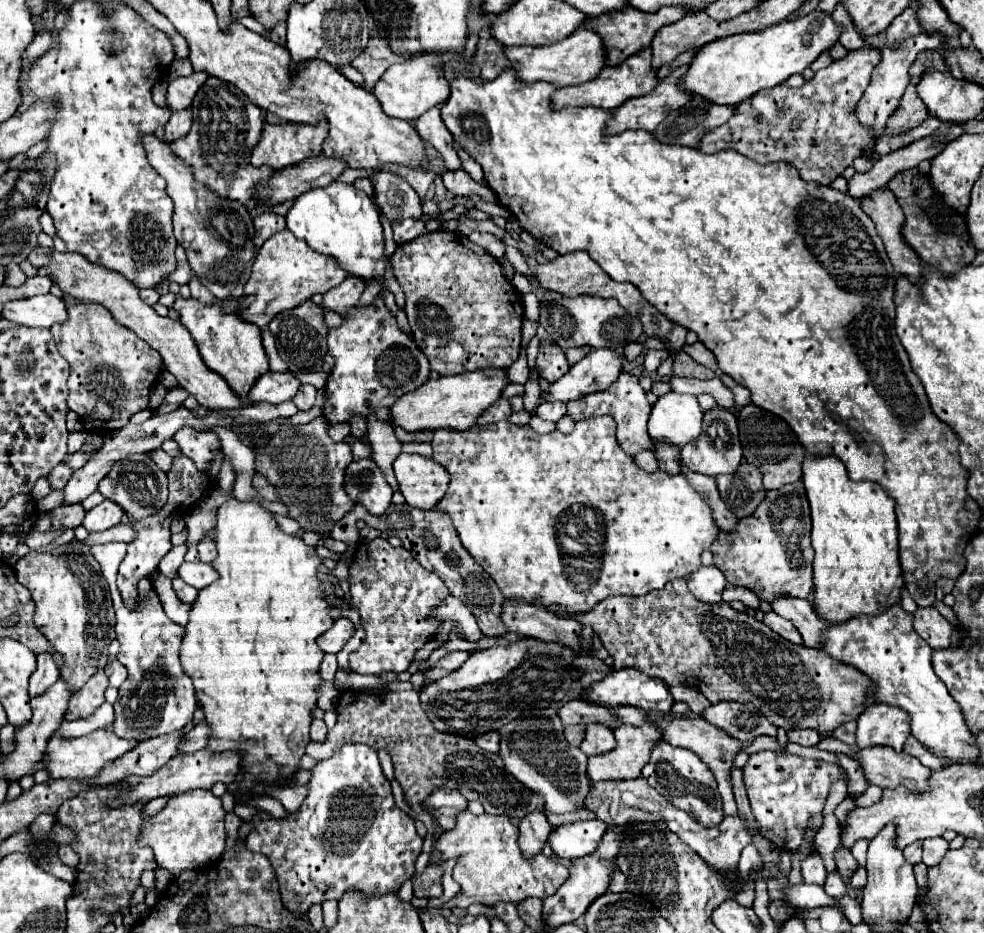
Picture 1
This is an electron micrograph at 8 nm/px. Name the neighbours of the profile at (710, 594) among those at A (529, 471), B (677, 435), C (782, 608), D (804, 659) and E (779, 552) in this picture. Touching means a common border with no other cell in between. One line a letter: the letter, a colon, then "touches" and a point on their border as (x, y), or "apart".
A: touches (695, 571)
B: apart
C: apart
D: touches (699, 599)
E: touches (721, 571)

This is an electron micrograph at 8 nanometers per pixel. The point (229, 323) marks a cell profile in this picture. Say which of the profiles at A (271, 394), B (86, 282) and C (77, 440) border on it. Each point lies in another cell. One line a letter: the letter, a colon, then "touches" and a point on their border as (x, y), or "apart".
A: touches (253, 384)
B: touches (207, 365)
C: apart

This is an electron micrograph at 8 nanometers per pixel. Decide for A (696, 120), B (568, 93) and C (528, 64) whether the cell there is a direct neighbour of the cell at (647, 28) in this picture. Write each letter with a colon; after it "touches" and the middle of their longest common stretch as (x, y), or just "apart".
A: apart
B: touches (628, 57)
C: touches (601, 39)

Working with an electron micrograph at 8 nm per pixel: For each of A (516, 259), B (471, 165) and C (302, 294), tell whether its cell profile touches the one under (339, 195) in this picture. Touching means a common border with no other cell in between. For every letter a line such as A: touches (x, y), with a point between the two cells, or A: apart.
A: apart
B: apart
C: touches (318, 251)

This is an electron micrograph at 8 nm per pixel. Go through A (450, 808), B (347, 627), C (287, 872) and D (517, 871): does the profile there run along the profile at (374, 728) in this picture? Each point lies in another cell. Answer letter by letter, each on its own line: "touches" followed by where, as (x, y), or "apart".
A: touches (448, 788)
B: apart
C: touches (348, 743)
D: touches (501, 815)

